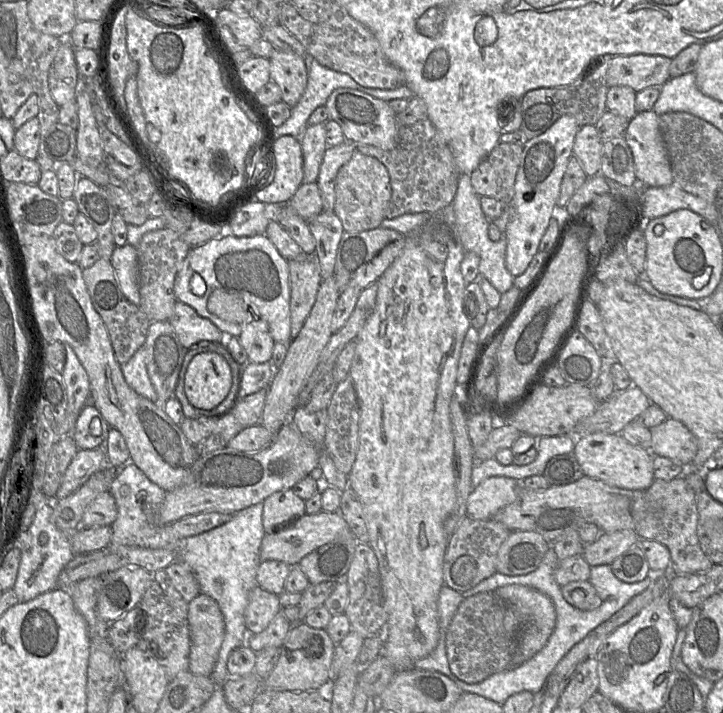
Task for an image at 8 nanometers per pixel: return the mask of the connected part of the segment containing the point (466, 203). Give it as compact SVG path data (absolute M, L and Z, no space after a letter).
M460 174L455 197L450 204L454 232L465 251L472 251L480 258L479 275L486 278L501 294L513 287L514 276L506 268L505 232L498 241L490 240L488 228L490 220L484 215L480 206L480 196L475 192L469 174Z

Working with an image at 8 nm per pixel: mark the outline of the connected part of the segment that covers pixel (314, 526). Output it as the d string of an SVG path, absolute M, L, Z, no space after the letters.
M322 510L316 514L304 514L303 516L294 517L296 517L296 521L286 521L277 525L277 528L280 528L289 523L288 525L291 526L290 529L281 531L277 534L265 534L260 546L261 562L276 560L294 567L299 564L302 558L317 548L330 543L340 534L350 534L351 532L347 522L339 512L325 512Z

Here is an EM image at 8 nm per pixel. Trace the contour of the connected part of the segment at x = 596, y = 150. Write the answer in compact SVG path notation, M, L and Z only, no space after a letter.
M594 125L581 126L576 133L572 154L579 160L587 177L600 174L603 142Z

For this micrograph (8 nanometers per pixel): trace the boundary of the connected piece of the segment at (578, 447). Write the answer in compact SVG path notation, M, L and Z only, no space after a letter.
M592 433L575 440L573 453L584 475L628 490L646 491L654 479L654 455L650 450L630 444L621 434Z

